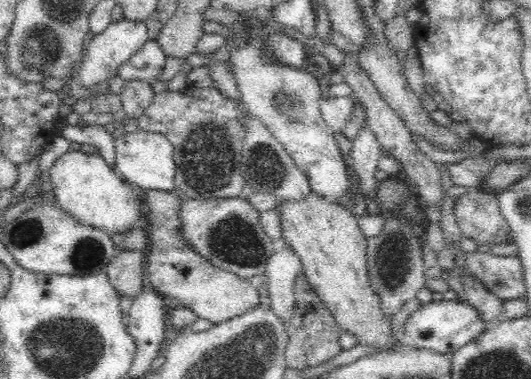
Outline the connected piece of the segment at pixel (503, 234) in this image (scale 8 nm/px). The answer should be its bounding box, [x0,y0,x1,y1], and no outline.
[454,189,511,244]

